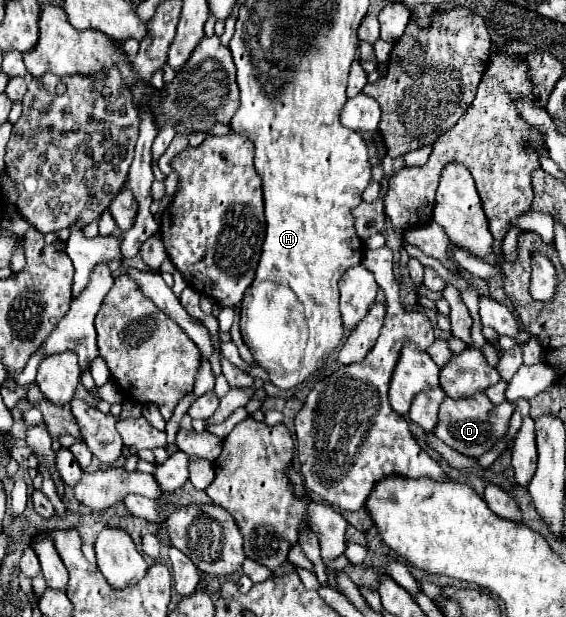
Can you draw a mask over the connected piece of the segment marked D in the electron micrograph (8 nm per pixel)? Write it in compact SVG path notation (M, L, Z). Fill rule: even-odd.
M479 392L471 398L463 398L463 400L445 398L441 412L439 412L439 424L435 428L435 436L441 442L445 442L447 446L455 448L457 452L477 458L477 456L489 452L491 446L495 446L497 442L501 442L505 438L513 410L515 410L515 406L511 402L493 404L487 398L487 394L483 394L483 392Z

